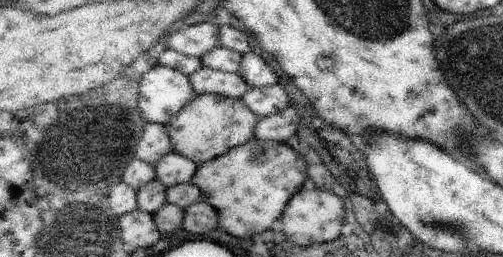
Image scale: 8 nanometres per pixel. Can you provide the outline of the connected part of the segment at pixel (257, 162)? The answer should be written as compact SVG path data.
M252 139L243 145L231 148L227 154L219 158L199 165L190 182L201 190L202 200L217 210L218 227L221 230L231 232L235 238L249 240L271 229L273 222L281 219L289 198L293 198L293 194L303 189L307 177L307 162L302 157L302 151L294 150L285 142Z

